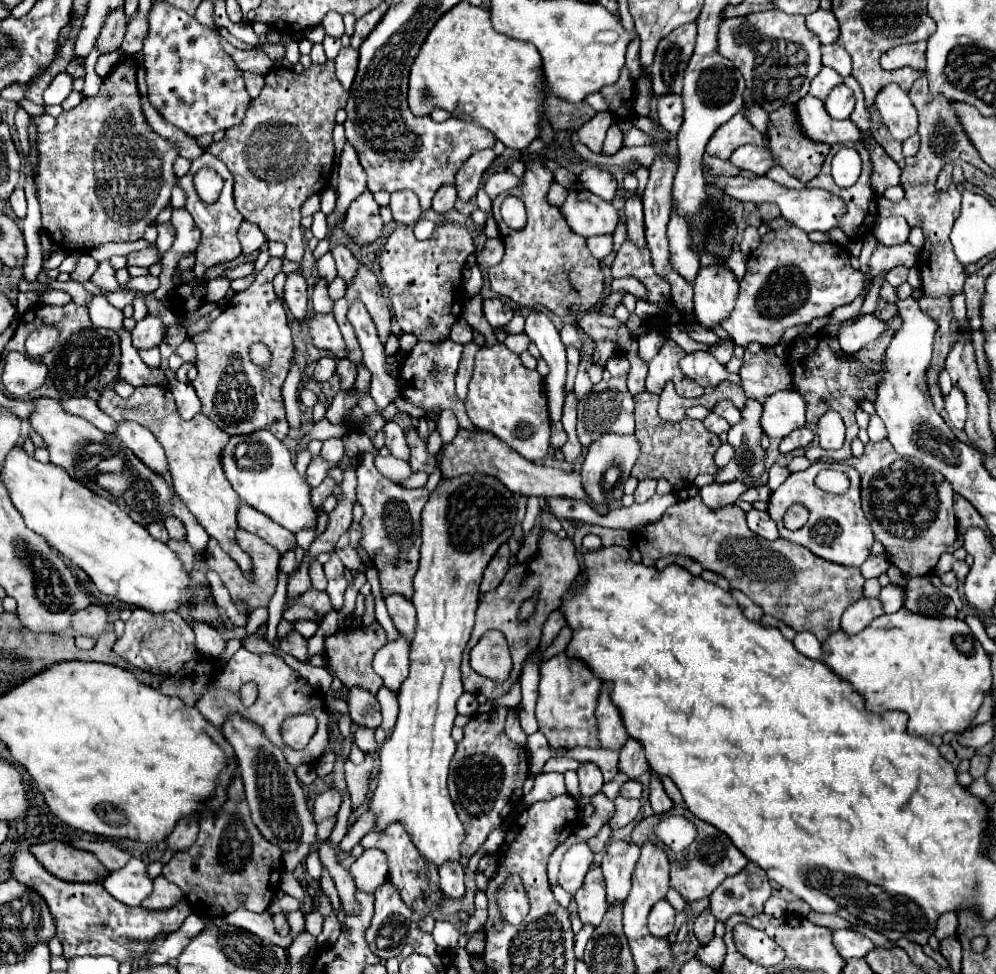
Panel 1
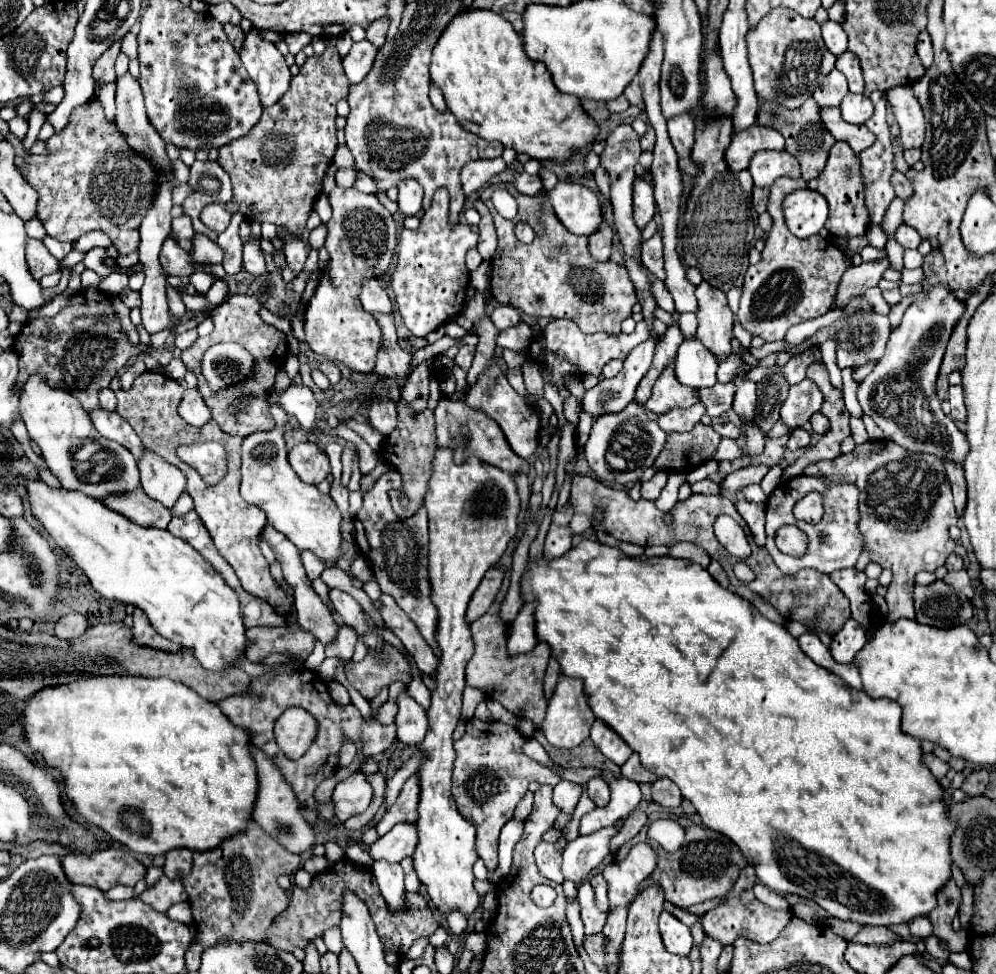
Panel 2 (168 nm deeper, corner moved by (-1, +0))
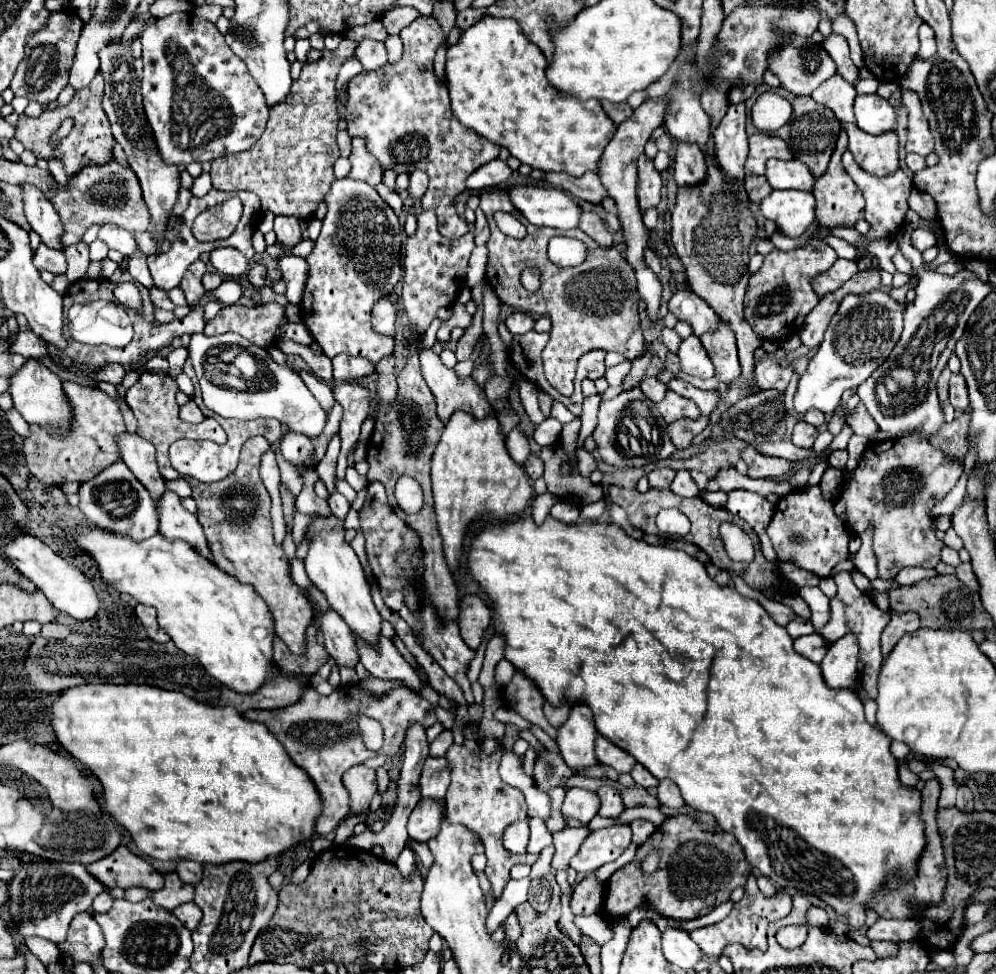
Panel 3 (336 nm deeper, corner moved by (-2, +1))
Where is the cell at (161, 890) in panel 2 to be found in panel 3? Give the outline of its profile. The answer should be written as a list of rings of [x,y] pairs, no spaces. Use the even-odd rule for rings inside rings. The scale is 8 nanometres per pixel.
[[[174,872],[164,874],[164,886],[152,892],[154,904],[158,904],[164,910],[174,910],[180,904],[190,902],[192,898],[194,898],[194,886],[182,882]]]

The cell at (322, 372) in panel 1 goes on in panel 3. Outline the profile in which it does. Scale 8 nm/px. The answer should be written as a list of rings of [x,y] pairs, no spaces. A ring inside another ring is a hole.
[[[338,354],[336,358],[332,358],[332,368],[336,382],[350,382],[374,372],[374,366],[368,360],[354,358],[348,354]]]

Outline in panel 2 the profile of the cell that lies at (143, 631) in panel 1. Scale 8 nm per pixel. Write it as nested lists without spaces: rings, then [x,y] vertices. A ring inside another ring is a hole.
[[[141,609],[133,611],[133,633],[135,633],[135,641],[139,645],[149,645],[153,649],[169,649],[169,651],[181,651],[181,647],[177,643],[167,641],[165,637],[161,637],[149,623],[147,615]]]

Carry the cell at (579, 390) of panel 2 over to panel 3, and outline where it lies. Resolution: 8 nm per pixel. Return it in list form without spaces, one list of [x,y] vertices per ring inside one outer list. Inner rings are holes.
[[[588,396],[584,398],[584,406],[582,406],[582,428],[580,428],[580,434],[578,434],[577,450],[583,447],[584,440],[592,434],[592,430],[596,428],[596,412],[598,412],[598,404],[600,404],[600,396]]]

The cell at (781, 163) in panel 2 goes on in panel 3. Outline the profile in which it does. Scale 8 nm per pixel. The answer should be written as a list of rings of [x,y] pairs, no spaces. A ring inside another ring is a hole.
[[[770,158],[766,164],[766,180],[772,188],[780,190],[812,190],[814,176],[798,160],[776,160]]]

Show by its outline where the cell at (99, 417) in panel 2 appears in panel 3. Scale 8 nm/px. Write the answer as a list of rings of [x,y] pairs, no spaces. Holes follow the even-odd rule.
[[[122,432],[122,436],[118,436],[118,450],[126,466],[146,486],[152,498],[158,500],[164,492],[164,478],[158,472],[154,446],[138,434]]]

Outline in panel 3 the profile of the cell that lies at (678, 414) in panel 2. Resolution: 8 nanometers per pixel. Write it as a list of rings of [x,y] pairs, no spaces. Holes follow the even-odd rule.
[[[700,416],[698,420],[674,420],[668,424],[668,436],[676,444],[676,448],[690,448],[692,440],[704,430],[708,424],[706,416]]]

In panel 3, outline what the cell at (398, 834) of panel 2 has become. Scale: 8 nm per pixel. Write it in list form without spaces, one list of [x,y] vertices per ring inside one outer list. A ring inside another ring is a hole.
[[[422,800],[408,818],[408,836],[416,842],[428,842],[438,834],[442,820],[442,800]]]

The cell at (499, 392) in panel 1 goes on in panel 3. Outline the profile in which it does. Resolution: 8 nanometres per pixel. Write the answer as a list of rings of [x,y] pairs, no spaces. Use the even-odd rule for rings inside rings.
[[[514,428],[514,430],[508,434],[506,442],[508,442],[508,452],[510,452],[512,460],[516,460],[516,464],[522,466],[522,464],[526,462],[526,458],[530,456],[528,438],[526,438],[518,428]]]

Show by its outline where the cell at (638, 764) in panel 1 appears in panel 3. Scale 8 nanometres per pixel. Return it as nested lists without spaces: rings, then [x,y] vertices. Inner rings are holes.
[[[634,764],[634,768],[632,768],[632,778],[634,778],[634,782],[636,784],[640,784],[640,786],[644,786],[644,788],[650,788],[650,786],[658,786],[658,778],[654,778],[642,764]]]

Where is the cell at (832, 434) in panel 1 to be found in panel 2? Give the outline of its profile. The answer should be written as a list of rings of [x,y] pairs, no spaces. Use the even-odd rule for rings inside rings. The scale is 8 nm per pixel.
[[[815,413],[809,423],[811,423],[813,431],[819,433],[819,435],[825,435],[829,431],[829,419],[825,415],[821,415],[821,413]]]

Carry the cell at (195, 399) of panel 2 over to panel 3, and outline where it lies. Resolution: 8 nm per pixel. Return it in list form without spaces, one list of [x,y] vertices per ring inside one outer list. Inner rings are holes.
[[[190,400],[190,402],[186,402],[186,404],[180,408],[180,418],[182,418],[184,422],[198,424],[198,422],[204,420],[204,414],[202,414],[202,410],[198,408],[198,404],[196,404],[194,400]]]

